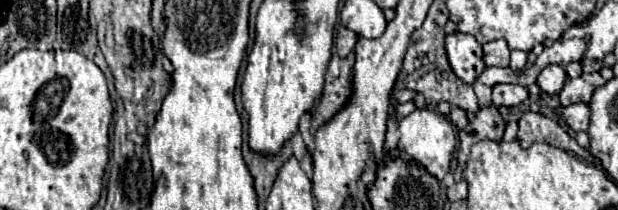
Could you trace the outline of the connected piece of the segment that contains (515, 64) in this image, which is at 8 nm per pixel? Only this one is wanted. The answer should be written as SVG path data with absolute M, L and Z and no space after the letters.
M512 50L512 60L510 60L512 72L520 74L520 72L524 70L524 66L526 66L526 52L522 52L522 50Z

